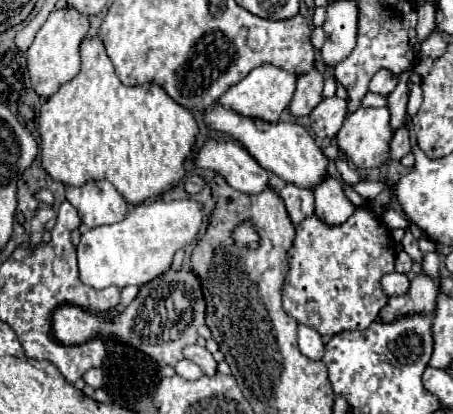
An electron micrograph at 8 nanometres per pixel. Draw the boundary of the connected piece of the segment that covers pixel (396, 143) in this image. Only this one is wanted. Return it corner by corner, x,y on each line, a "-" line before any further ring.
400,126
394,132
394,138
390,142
390,158
392,160
400,160
408,152
410,152
410,132
408,132
406,126

